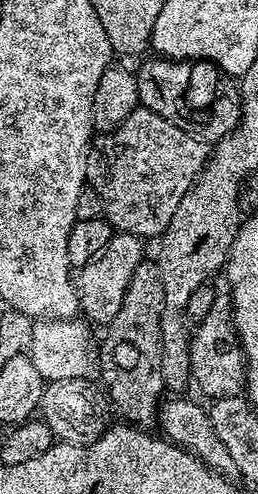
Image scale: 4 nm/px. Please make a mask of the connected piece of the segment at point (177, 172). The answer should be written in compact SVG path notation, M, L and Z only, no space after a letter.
M139 106L118 128L98 135L90 143L85 153L85 179L88 187L102 197L104 219L117 232L160 238L183 194L209 161L210 151L206 141Z

